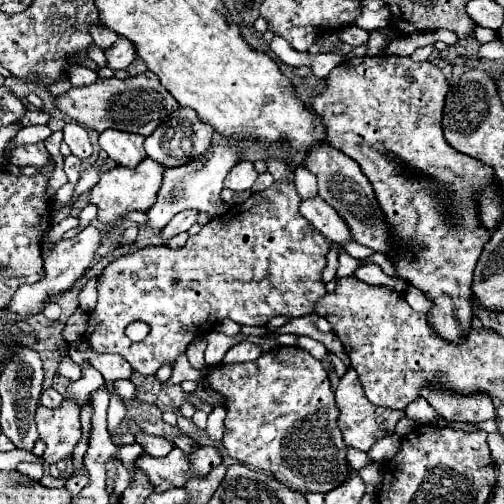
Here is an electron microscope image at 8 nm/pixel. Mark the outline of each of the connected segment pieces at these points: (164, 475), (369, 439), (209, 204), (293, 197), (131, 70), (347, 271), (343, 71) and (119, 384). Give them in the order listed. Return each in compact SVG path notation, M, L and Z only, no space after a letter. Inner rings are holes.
M174 447L170 451L170 455L156 459L150 457L148 453L142 453L136 461L134 461L136 469L144 471L148 475L148 481L152 483L156 493L164 493L168 489L176 489L176 487L184 487L184 483L190 479L188 477L188 455L184 455L178 447Z
M348 369L346 375L340 379L338 383L338 389L336 389L336 403L338 403L338 409L340 409L340 419L338 419L338 427L344 435L344 441L348 447L354 447L358 451L364 451L368 453L370 447L386 437L386 435L392 435L394 429L396 429L396 423L406 415L404 411L396 411L396 409L386 409L386 407L378 407L378 405L372 405L366 395L364 395L364 387L360 385L360 379L356 375L354 369Z
M224 141L224 143L216 143L212 145L206 153L202 153L198 159L180 165L180 167L168 167L164 169L164 179L162 179L162 187L158 191L158 201L152 205L152 209L148 211L148 227L152 229L162 229L168 225L168 221L186 209L196 209L196 211L204 211L210 217L218 215L220 205L224 209L228 209L228 205L220 199L220 191L224 187L224 177L230 173L230 169L244 157L242 151L238 151L232 143Z
M274 183L262 193L252 193L240 209L234 207L224 217L212 219L196 237L190 237L188 245L182 249L170 249L164 245L146 247L112 261L98 277L98 305L84 337L96 353L118 353L132 365L132 369L142 375L154 375L162 363L174 363L194 337L220 319L228 317L238 325L260 327L276 315L288 319L310 315L316 301L326 295L320 275L326 267L330 243L298 213L298 205L300 195L296 193L294 183ZM132 321L144 321L150 325L150 335L140 343L134 343L124 335L124 329Z
M135 59L128 66L128 69L124 69L124 71L118 71L118 73L116 73L116 77L118 77L118 79L126 79L126 77L134 77L134 75L140 75L140 73L144 73L144 71L147 70L148 69L145 63L141 59Z
M340 253L340 267L338 267L338 273L336 277L350 277L354 273L354 269L360 265L361 262L358 259L350 257L348 253Z
M376 55L362 59L358 57L344 61L342 65L330 71L326 81L326 91L322 95L312 97L312 109L322 119L328 145L350 155L372 183L378 205L384 211L384 221L390 225L388 229L392 233L392 241L396 245L400 243L414 251L414 261L402 261L392 255L388 259L394 263L396 275L400 279L420 289L434 303L432 309L426 313L428 325L436 335L440 335L440 339L450 343L462 343L472 329L470 323L474 317L470 305L472 273L484 243L492 237L492 231L486 231L484 225L480 225L476 199L488 185L496 183L496 177L488 165L448 147L440 127L442 107L448 89L450 89L448 81L442 75L442 71L428 61L416 63L410 57L390 57L390 55ZM406 71L412 73L414 83L406 81L404 77ZM390 155L392 159L404 165L408 173L414 173L414 177L402 177L396 170L389 170L385 160L391 160Z
M114 381L114 391L120 395L120 397L124 397L124 399L136 399L134 397L134 393L136 393L136 389L134 389L134 385L130 383L130 381Z

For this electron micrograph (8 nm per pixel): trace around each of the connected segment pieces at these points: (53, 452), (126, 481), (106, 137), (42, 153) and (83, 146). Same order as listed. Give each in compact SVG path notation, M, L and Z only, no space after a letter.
M64 401L58 409L48 409L38 405L36 411L36 427L40 439L46 443L46 451L42 459L50 463L58 463L64 457L70 457L76 443L80 441L80 407L72 401Z
M121 460L114 461L118 476L115 479L114 493L122 494L130 484L130 475Z
M108 129L100 133L100 147L108 153L112 161L124 167L136 167L146 157L144 137L136 133Z
M34 143L34 145L22 145L16 147L10 155L10 165L16 167L24 167L24 165L32 165L36 169L42 169L46 163L50 161L50 153L46 151L44 143Z
M68 123L64 127L64 141L70 147L70 151L78 157L78 159L88 159L92 155L92 143L88 139L88 131L78 125L78 123Z

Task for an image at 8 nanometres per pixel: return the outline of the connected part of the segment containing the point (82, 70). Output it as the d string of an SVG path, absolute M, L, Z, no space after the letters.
M76 67L70 73L70 83L76 85L76 87L80 87L80 85L92 85L96 79L98 79L96 71L90 71L88 67Z

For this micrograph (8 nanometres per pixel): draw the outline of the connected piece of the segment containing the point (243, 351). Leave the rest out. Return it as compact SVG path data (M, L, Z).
M244 341L244 343L238 343L236 347L232 347L226 357L224 357L224 363L242 363L242 361L254 361L262 355L262 347L256 345L256 343L250 343L250 341Z

